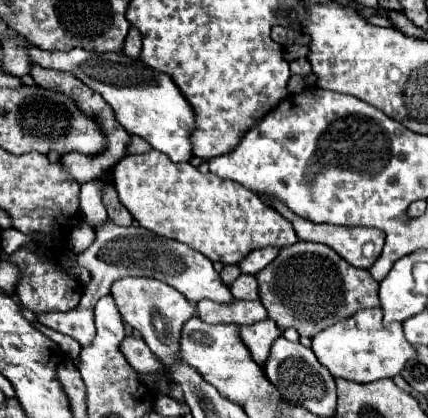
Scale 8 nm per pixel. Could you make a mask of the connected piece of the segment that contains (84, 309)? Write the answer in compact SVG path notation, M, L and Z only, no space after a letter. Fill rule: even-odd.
M111 220L97 224L95 226L95 242L81 254L81 264L87 266L87 270L91 272L91 282L87 284L87 292L83 292L79 306L73 308L71 312L63 312L63 314L47 312L47 314L37 316L37 320L43 326L75 338L81 346L85 346L87 342L91 344L91 340L95 336L95 324L93 324L95 302L101 296L109 294L111 282L125 278L125 276L147 276L147 278L157 278L161 282L167 282L169 286L179 290L189 302L197 303L203 298L217 300L217 302L233 300L229 288L221 282L221 278L215 272L209 258L205 258L203 254L199 254L197 250L193 250L181 242L159 238L157 234L153 234L141 226L125 228L125 226L117 226Z

